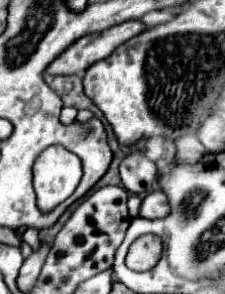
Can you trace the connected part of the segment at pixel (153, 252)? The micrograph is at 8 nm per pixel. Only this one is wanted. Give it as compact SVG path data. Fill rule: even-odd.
M142 235L138 237L126 255L126 267L134 271L148 271L152 269L162 257L162 239L156 235Z

